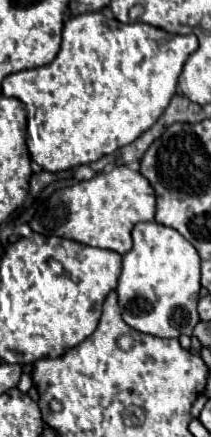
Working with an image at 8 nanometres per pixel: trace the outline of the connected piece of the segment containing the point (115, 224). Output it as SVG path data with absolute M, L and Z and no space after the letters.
M115 165L109 173L101 171L89 181L81 181L49 197L45 209L31 219L31 229L43 237L65 237L91 247L103 247L117 253L131 251L131 229L141 221L155 217L155 191L149 181L127 165Z

